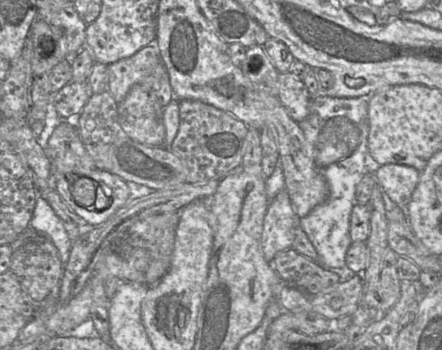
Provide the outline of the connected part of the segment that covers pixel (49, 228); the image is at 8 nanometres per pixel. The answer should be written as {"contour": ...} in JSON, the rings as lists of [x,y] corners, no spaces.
{"contour":[[[41,196],[37,197],[29,226],[33,231],[47,236],[53,242],[64,267],[69,259],[72,240],[63,222]]]}

